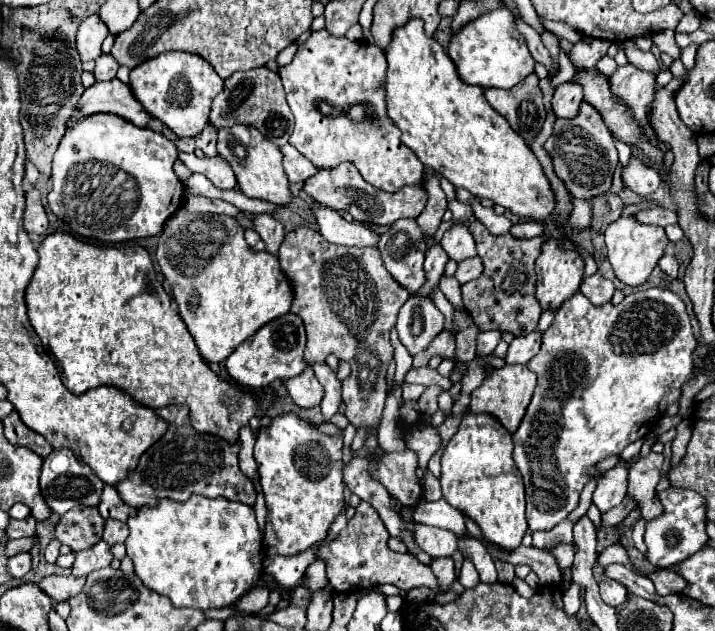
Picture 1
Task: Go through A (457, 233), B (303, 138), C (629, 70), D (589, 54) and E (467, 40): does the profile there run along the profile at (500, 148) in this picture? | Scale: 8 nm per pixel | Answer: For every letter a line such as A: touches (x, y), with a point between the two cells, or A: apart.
A: apart
B: touches (392, 120)
C: apart
D: apart
E: touches (459, 73)

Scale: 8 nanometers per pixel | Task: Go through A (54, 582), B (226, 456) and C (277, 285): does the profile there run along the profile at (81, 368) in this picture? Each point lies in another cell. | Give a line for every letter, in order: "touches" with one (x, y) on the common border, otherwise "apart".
A: apart
B: touches (192, 424)
C: touches (192, 336)

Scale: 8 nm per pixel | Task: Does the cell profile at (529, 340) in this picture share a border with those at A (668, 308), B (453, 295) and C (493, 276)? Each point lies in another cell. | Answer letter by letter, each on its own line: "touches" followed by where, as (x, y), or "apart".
A: touches (539, 349)
B: apart
C: touches (526, 334)

